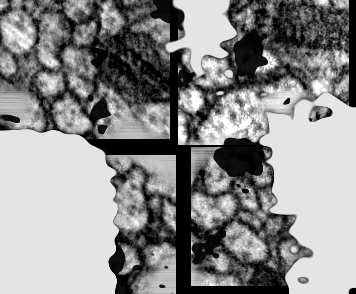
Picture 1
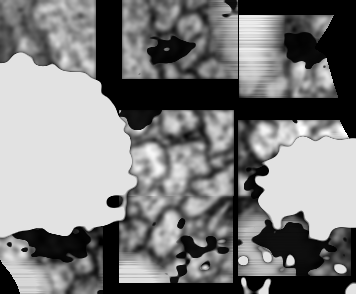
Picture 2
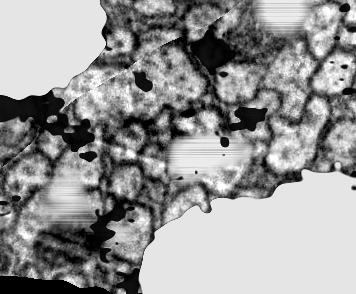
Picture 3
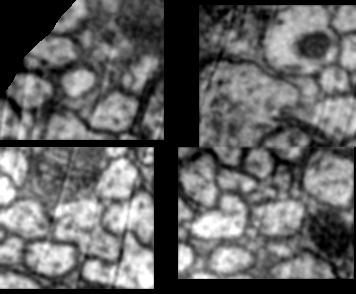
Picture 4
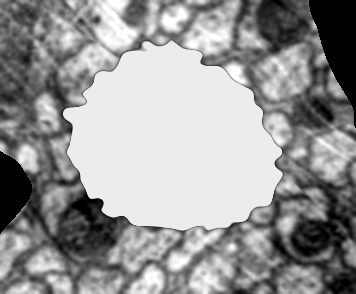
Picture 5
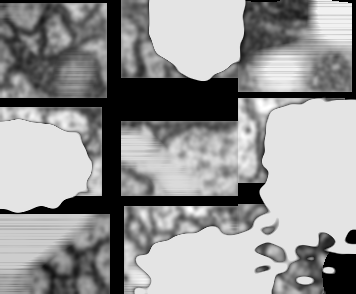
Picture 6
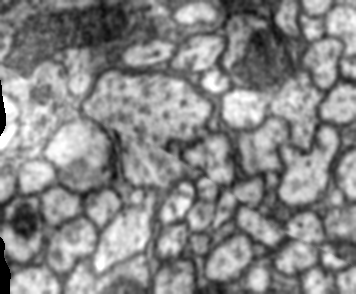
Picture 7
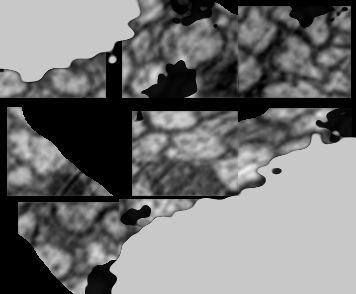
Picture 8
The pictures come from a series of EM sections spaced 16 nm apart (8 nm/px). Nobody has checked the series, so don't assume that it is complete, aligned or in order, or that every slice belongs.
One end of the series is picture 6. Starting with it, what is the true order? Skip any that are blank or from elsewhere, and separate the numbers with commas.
6, 8, 7, 3, 2, 1, 5, 4

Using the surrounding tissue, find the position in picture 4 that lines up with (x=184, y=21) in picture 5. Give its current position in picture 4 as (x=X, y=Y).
(x=338, y=90)

